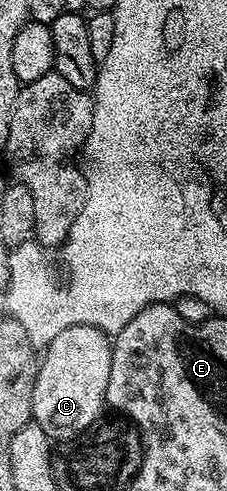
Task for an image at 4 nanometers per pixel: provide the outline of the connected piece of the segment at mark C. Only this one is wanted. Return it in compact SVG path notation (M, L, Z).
M71 325L43 348L42 355L45 356L42 359L40 356L35 371L32 422L38 423L50 440L76 439L102 418L101 407L106 406L105 394L113 360L110 336L91 325Z

